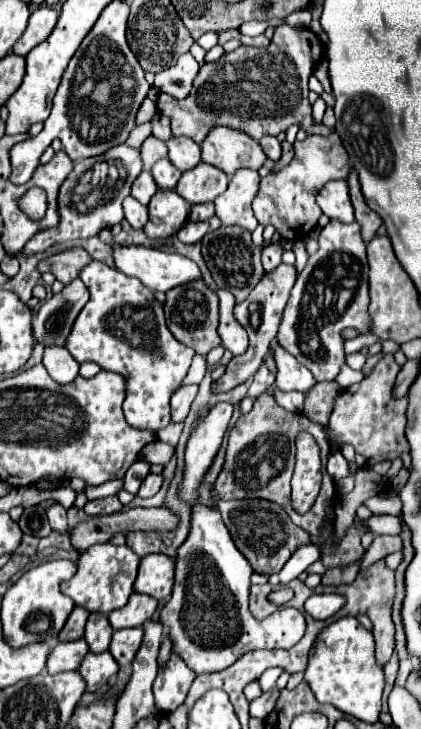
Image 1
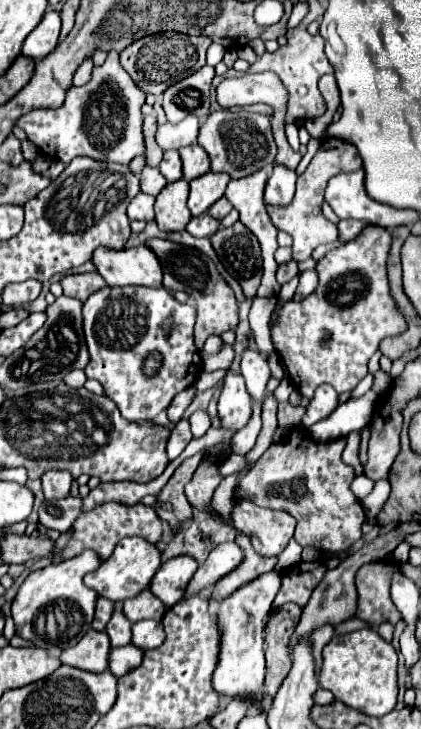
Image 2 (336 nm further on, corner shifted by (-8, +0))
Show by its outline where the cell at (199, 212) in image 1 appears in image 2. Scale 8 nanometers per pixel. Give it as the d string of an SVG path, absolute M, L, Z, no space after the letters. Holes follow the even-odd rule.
M220 198L216 204L210 206L208 214L210 214L212 218L216 218L216 220L222 220L230 210L232 210L232 204L230 204L226 198Z

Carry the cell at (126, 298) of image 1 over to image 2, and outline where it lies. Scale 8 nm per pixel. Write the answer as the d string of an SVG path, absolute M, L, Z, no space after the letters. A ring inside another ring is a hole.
M104 286L84 302L82 314L90 352L90 362L84 372L104 386L104 394L116 402L126 420L152 420L172 404L178 392L198 380L202 358L192 336L196 310L190 304L174 300L166 288ZM150 350L158 350L164 356L162 368L154 378L142 374L142 360Z

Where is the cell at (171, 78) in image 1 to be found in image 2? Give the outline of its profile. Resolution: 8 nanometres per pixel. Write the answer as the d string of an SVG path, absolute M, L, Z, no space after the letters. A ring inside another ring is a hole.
M202 66L192 76L172 84L162 94L162 106L170 122L180 122L188 114L204 120L210 106L210 82L214 78L212 66Z

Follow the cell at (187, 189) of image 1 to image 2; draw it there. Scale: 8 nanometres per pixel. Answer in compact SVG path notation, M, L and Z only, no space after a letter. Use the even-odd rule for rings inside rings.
M214 172L194 178L190 182L190 196L188 196L188 208L192 216L206 212L220 196L224 196L228 180L230 180L228 174L214 174Z

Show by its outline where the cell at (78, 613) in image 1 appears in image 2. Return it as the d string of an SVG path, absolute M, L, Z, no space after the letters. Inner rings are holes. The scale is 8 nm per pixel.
M98 598L96 602L96 616L94 616L94 622L92 622L92 628L94 630L104 630L110 616L114 612L114 602L108 602L108 598Z

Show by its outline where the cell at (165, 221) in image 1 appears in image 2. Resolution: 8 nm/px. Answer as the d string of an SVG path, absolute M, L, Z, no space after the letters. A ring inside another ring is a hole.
M178 180L172 184L166 184L164 190L156 196L156 222L158 228L164 232L176 232L184 230L190 222L192 214L186 206L188 200L188 182Z

